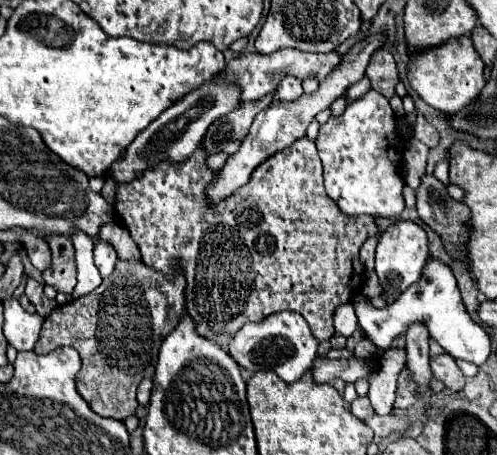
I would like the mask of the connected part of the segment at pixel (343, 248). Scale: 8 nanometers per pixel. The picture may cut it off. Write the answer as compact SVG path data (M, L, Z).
M301 138L297 142L293 142L289 148L285 148L283 152L277 152L275 156L271 156L271 160L265 160L263 164L259 164L259 168L255 168L251 180L247 182L247 186L239 188L239 192L231 194L227 200L219 202L217 206L207 206L207 198L205 198L205 188L207 182L213 176L213 170L205 164L205 156L207 152L203 152L203 146L199 146L195 150L197 154L191 156L191 160L185 160L183 164L159 164L159 168L155 168L155 172L147 172L147 176L141 176L139 180L133 180L131 184L123 184L117 186L117 204L115 210L119 214L119 218L123 220L125 228L131 232L135 244L141 250L143 262L167 276L171 276L171 272L175 270L177 264L183 266L185 270L185 278L187 278L187 288L185 288L185 300L187 300L187 312L189 316L197 322L197 324L207 324L213 332L227 332L233 334L235 330L239 330L243 324L247 322L259 322L263 316L269 316L271 312L279 312L279 310L291 310L301 314L307 324L311 326L313 336L323 342L329 340L335 334L335 326L333 326L333 314L337 310L337 306L351 302L351 294L355 290L359 290L365 282L365 266L359 260L359 250L363 246L363 242L369 236L377 236L377 224L373 216L347 216L343 214L337 204L325 194L323 188L323 170L321 170L321 160L317 156L315 144L309 138Z

